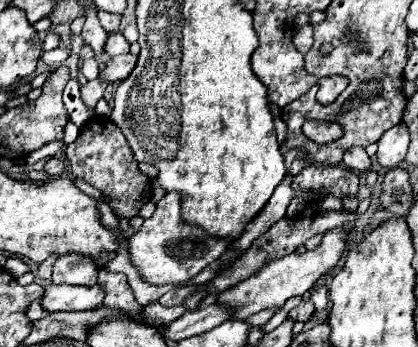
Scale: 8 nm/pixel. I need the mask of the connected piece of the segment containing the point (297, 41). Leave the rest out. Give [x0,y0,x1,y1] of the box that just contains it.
[293,25,312,55]

